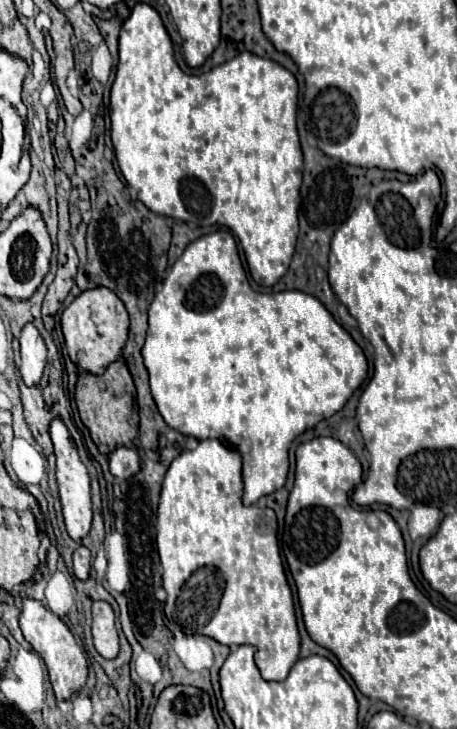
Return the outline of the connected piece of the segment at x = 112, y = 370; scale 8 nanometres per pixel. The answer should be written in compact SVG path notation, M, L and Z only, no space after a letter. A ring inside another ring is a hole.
M115 361L107 367L103 375L83 373L75 387L75 403L81 415L81 421L89 427L91 439L101 453L113 453L119 445L133 447L139 437L139 413L135 405L135 383L123 361ZM127 385L127 393L125 393ZM127 395L127 401L125 401Z

